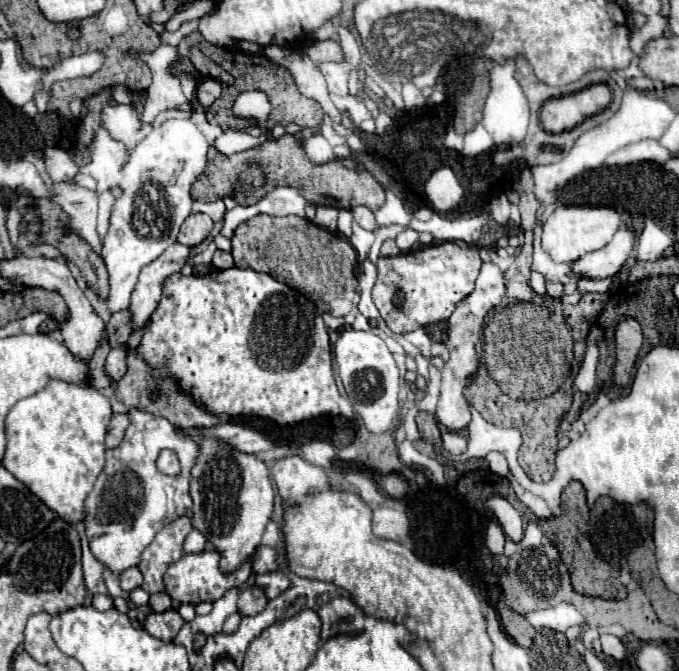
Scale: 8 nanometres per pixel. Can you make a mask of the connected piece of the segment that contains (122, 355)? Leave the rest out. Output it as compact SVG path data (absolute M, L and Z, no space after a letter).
M116 347L110 351L110 355L106 359L106 371L110 373L110 377L114 381L120 381L126 375L128 363L126 363L126 349L124 347Z

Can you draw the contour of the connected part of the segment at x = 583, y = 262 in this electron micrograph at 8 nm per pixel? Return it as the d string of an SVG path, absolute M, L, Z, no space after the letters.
M628 227L618 229L606 247L592 251L590 255L584 255L582 259L574 261L572 275L592 277L592 279L616 275L626 263L626 259L630 257L630 251L634 247L634 237L636 233L632 229Z

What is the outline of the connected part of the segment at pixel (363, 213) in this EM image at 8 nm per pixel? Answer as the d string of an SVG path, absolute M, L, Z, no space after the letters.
M358 207L358 209L354 209L354 213L356 213L354 217L356 217L356 221L360 223L360 227L364 227L364 229L368 229L368 231L374 231L374 229L378 227L374 213L368 211L366 207Z

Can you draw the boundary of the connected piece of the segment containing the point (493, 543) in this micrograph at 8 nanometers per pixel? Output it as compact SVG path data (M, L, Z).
M490 521L490 523L488 523L488 529L486 529L486 547L488 547L488 551L490 551L494 557L502 555L504 541L506 541L506 535L504 535L500 523L498 523L498 521Z

